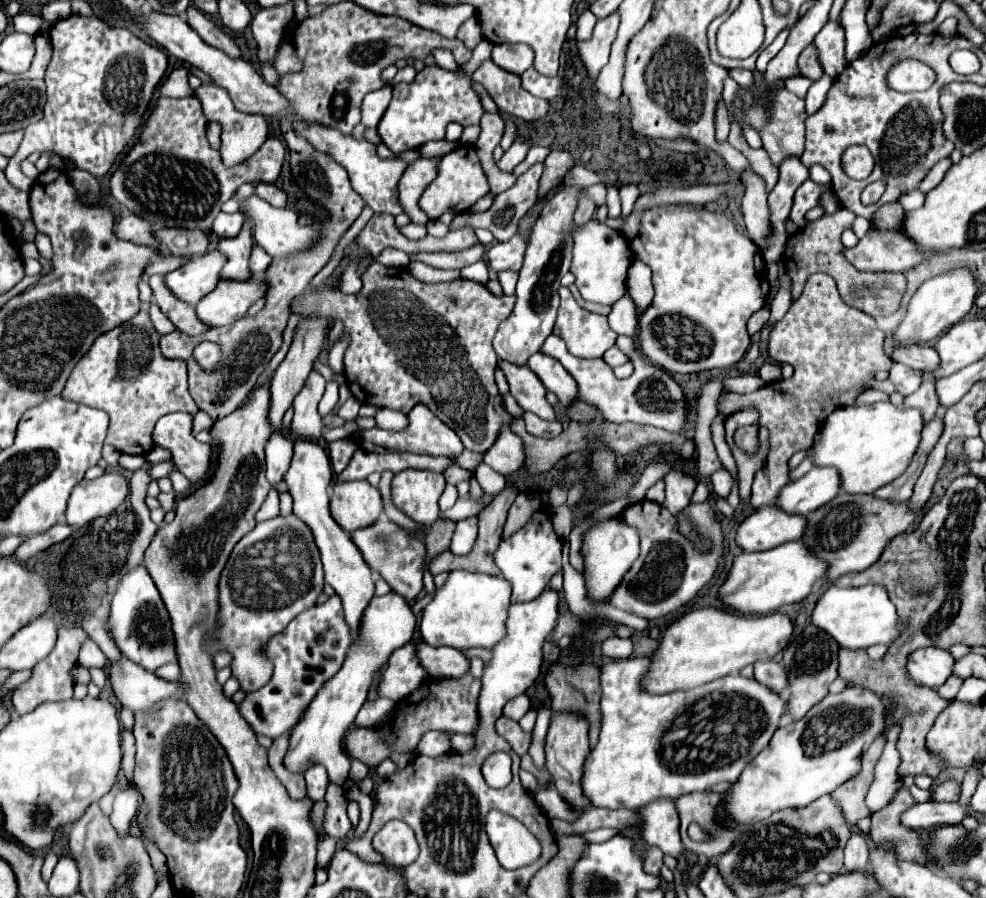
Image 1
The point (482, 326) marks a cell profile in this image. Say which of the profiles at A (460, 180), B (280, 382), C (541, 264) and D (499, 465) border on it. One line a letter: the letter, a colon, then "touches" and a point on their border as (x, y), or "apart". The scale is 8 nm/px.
A: apart
B: touches (316, 316)
C: touches (498, 326)
D: touches (496, 436)

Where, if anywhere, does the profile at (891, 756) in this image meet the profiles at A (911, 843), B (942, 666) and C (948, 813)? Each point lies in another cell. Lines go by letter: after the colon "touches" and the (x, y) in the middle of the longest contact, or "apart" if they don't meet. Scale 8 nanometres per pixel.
A: touches (884, 806)
B: apart
C: apart

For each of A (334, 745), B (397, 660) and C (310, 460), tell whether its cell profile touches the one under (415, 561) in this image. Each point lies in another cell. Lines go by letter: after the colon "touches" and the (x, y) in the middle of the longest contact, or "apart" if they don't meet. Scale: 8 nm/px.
A: touches (401, 595)
B: apart
C: touches (361, 554)

